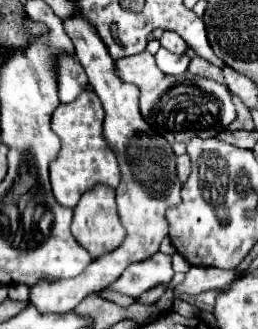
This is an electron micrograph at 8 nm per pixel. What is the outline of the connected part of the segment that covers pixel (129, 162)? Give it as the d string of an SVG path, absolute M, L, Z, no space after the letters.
M71 17L63 23L67 35L75 45L75 55L89 77L89 85L93 87L105 109L103 131L121 169L121 183L117 187L117 211L121 217L121 225L127 229L127 237L115 251L95 259L79 277L53 283L39 281L37 285L33 285L29 301L37 307L39 313L69 313L77 305L77 301L85 299L89 293L99 293L101 289L105 289L105 285L113 283L127 269L127 265L149 259L153 253L157 253L161 239L167 235L165 209L181 201L181 183L177 181L175 173L175 155L171 151L171 145L149 125L145 125L139 113L139 89L131 83L121 81L115 75L113 59L107 47L85 19Z

